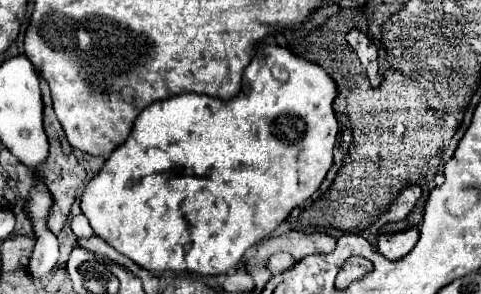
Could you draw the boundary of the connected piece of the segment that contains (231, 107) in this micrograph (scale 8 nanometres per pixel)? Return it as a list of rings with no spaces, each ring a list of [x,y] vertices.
[[[267,45],[263,49],[263,59],[261,59],[261,49],[259,49],[259,55],[255,55],[255,59],[245,67],[243,89],[231,101],[219,101],[207,95],[197,95],[197,93],[181,93],[165,101],[155,101],[153,105],[143,109],[133,125],[129,139],[111,153],[111,157],[101,167],[101,171],[87,183],[81,195],[81,211],[87,215],[97,235],[101,235],[111,247],[115,247],[125,257],[133,259],[133,263],[137,263],[143,269],[199,273],[199,275],[225,275],[237,269],[237,265],[245,257],[245,251],[251,245],[269,237],[297,205],[301,205],[305,199],[309,199],[319,189],[321,181],[331,169],[333,147],[337,141],[339,127],[337,127],[337,119],[333,113],[335,95],[337,95],[337,87],[333,79],[319,65],[307,63],[291,55],[287,49]]]

